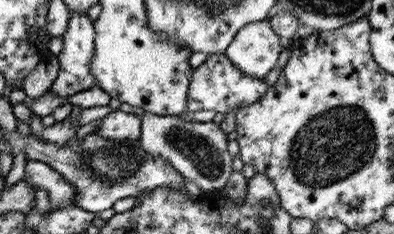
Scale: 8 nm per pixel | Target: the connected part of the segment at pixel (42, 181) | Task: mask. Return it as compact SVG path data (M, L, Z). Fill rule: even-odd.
M26 159L24 180L48 191L51 211L74 206L76 203L76 186L44 162Z

